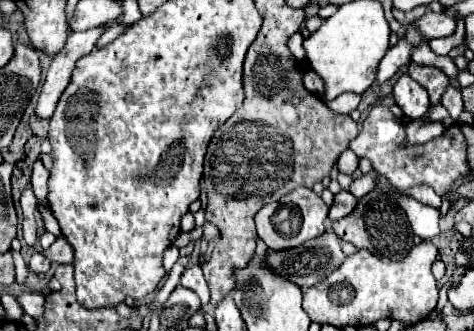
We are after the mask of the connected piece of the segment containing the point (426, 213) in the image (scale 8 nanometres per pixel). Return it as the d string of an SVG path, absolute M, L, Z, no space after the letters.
M390 192L389 196L397 201L399 207L407 213L415 235L419 235L423 241L431 241L431 239L439 237L439 233L441 233L441 229L439 229L439 209L417 203L417 201L409 199L407 195Z

